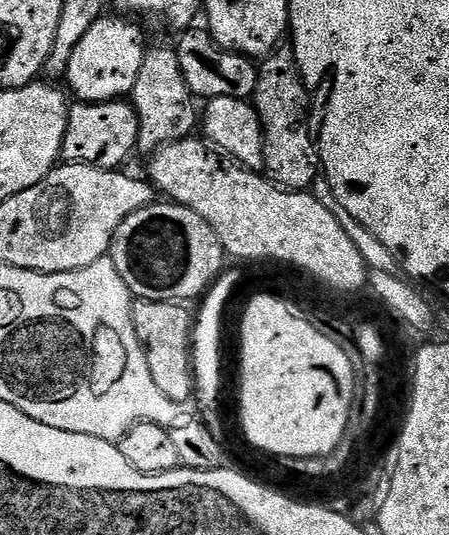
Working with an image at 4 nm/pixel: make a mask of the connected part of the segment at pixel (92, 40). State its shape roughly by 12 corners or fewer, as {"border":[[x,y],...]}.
{"border":[[125,16],[100,18],[63,75],[74,99],[132,95],[147,41]]}

